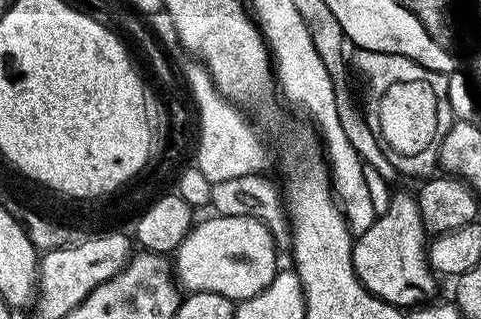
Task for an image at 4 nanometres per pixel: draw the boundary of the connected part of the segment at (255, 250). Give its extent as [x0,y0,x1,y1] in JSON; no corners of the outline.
[172,215,278,303]

